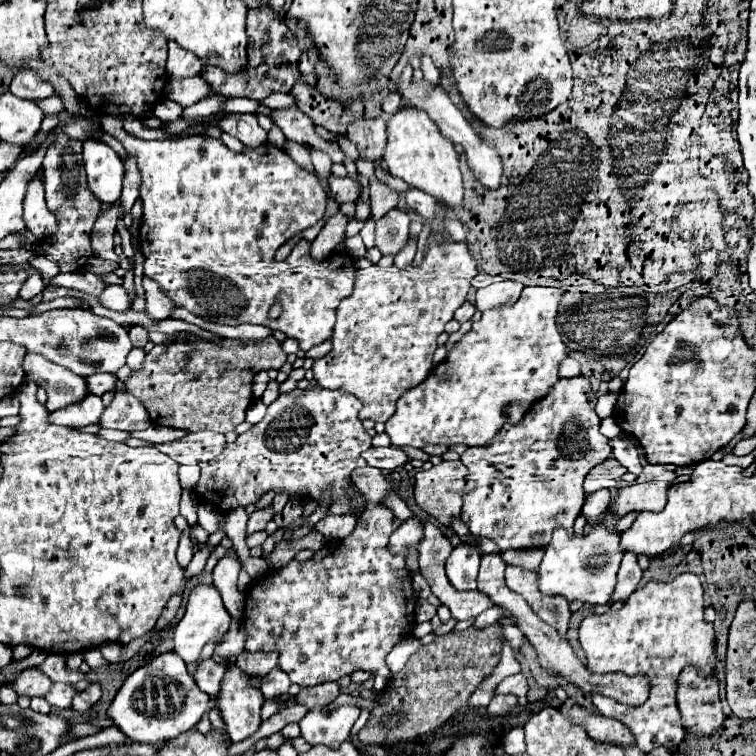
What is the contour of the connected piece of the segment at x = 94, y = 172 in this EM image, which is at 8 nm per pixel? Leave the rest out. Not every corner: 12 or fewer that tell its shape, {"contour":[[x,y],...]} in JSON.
{"contour":[[100,140],[84,142],[90,192],[120,198],[124,164]]}

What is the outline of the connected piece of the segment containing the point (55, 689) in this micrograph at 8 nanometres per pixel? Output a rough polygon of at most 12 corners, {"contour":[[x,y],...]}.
{"contour":[[56,682],[44,696],[54,708],[68,708],[76,690]]}

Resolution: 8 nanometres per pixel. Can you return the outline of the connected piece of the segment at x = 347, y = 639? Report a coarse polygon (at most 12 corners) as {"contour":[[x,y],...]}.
{"contour":[[370,504],[246,592],[248,652],[302,688],[388,678],[418,602]]}

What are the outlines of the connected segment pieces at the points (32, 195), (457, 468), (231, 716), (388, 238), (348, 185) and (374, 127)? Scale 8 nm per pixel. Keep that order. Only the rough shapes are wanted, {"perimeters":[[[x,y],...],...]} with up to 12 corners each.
{"perimeters":[[[40,176],[28,184],[24,222],[38,240],[58,230]],[[462,460],[418,470],[416,504],[442,526],[462,514]],[[230,666],[216,706],[232,742],[262,724],[264,696]],[[394,208],[376,222],[376,248],[398,254],[410,218]],[[330,176],[336,202],[356,202],[362,186],[352,178]],[[356,118],[348,138],[376,162],[386,146],[386,120]]]}

